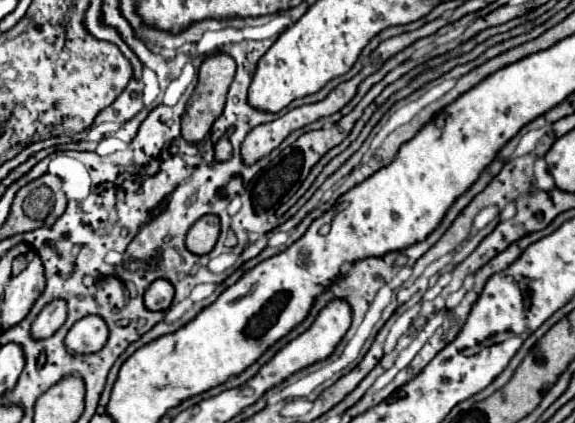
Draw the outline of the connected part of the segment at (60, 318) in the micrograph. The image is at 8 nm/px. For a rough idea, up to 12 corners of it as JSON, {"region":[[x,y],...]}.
{"region":[[63,298],[49,302],[31,326],[33,338],[49,338],[67,318]]}

